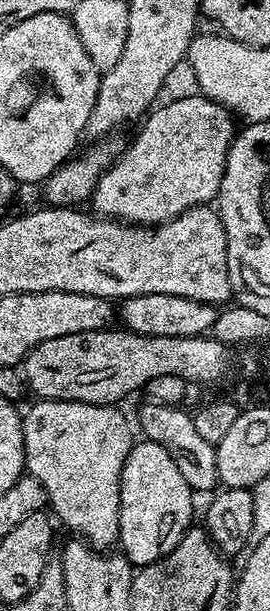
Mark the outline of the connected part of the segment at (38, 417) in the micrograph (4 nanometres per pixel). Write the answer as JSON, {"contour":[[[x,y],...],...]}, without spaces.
{"contour":[[[40,400],[22,416],[24,466],[27,475],[38,478],[48,495],[51,515],[61,520],[84,543],[108,550],[120,539],[120,479],[122,466],[134,443],[132,428],[121,409],[107,404],[83,404],[73,400]]]}

